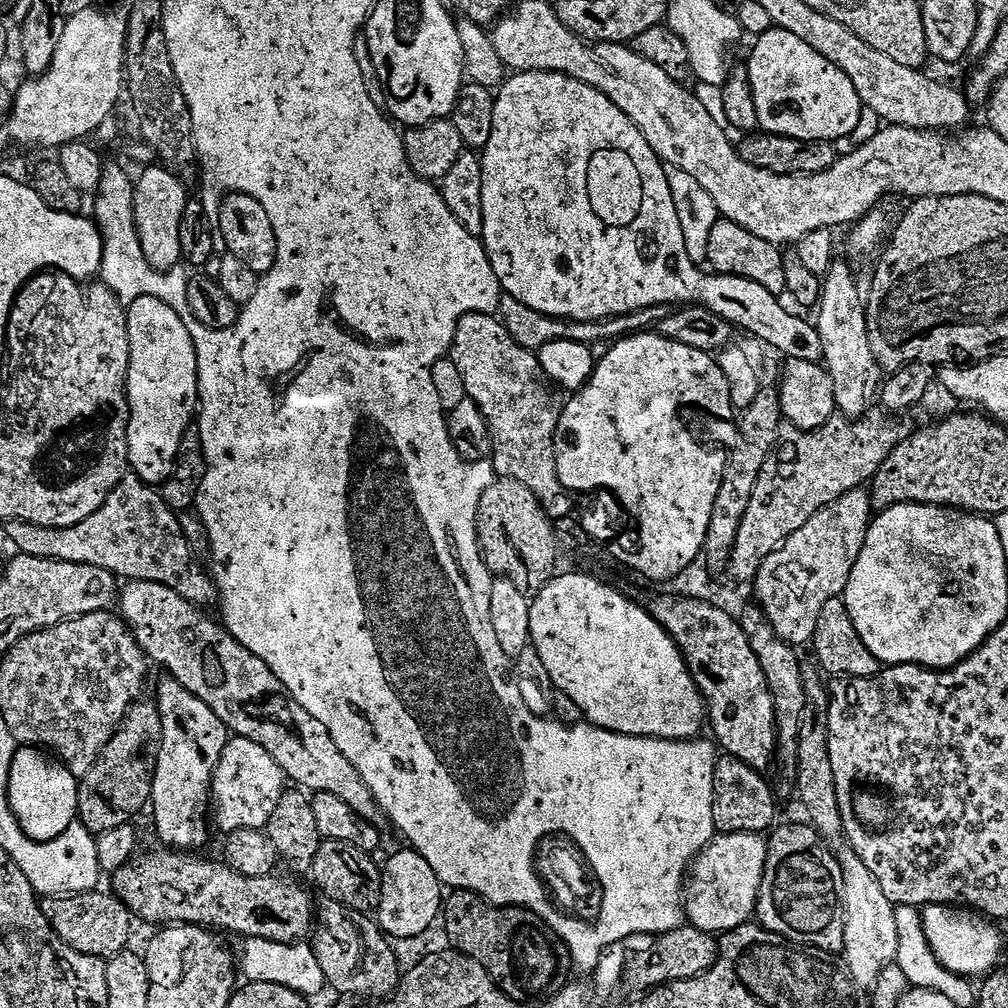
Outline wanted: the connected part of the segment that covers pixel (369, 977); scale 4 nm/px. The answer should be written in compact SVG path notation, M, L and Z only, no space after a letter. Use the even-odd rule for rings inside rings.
M330 902L328 908L321 914L319 911L315 932L311 939L318 966L322 969L325 985L334 989L340 996L372 996L378 1000L388 999L397 991L400 981L403 980L403 967L390 946L389 942L376 932L377 923L365 913L350 911L341 908L340 904ZM320 918L322 923L320 923ZM362 937L370 938L370 950L372 952L372 966L368 970L360 968L362 964Z

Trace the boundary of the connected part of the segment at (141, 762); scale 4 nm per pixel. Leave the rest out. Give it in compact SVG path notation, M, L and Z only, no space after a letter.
M138 698L131 706L114 737L102 748L94 765L79 781L80 807L78 820L93 834L105 834L124 824L132 824L140 811L147 809L152 801L154 774L157 770L157 756L161 750L162 718L155 699Z

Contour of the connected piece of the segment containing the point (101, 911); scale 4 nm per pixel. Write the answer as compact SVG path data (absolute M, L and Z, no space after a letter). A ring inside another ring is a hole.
M95 890L76 896L61 896L60 899L45 899L42 909L44 918L66 946L82 954L111 958L129 947L134 917L118 897L114 894L103 896L101 892Z

